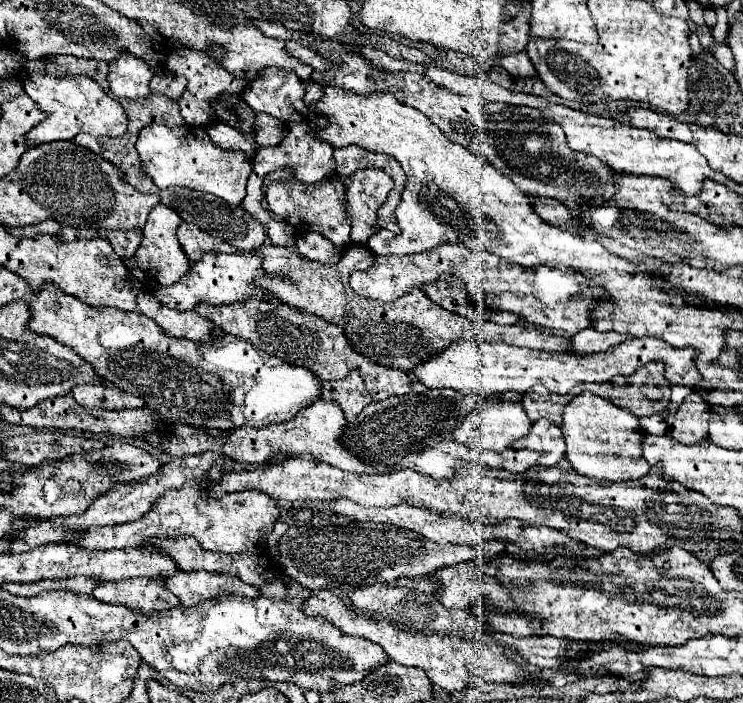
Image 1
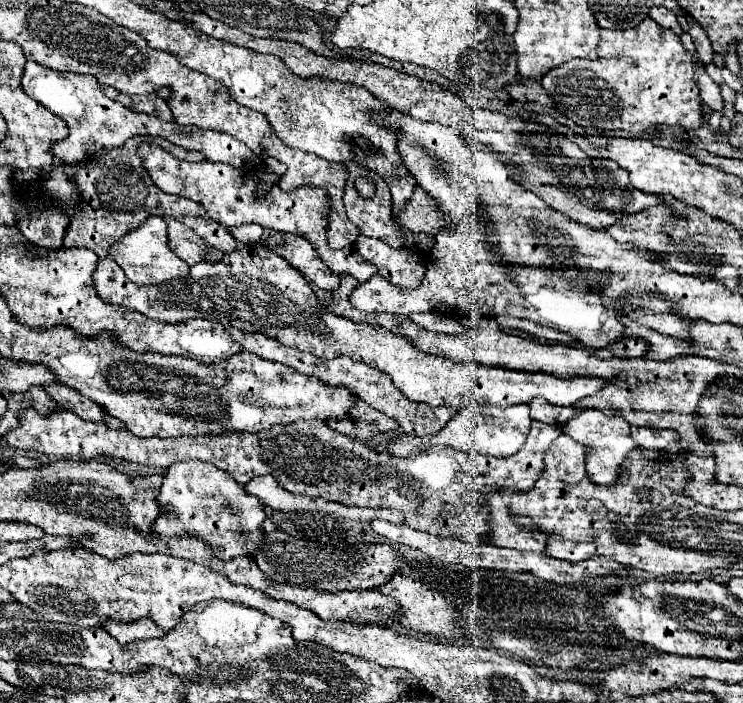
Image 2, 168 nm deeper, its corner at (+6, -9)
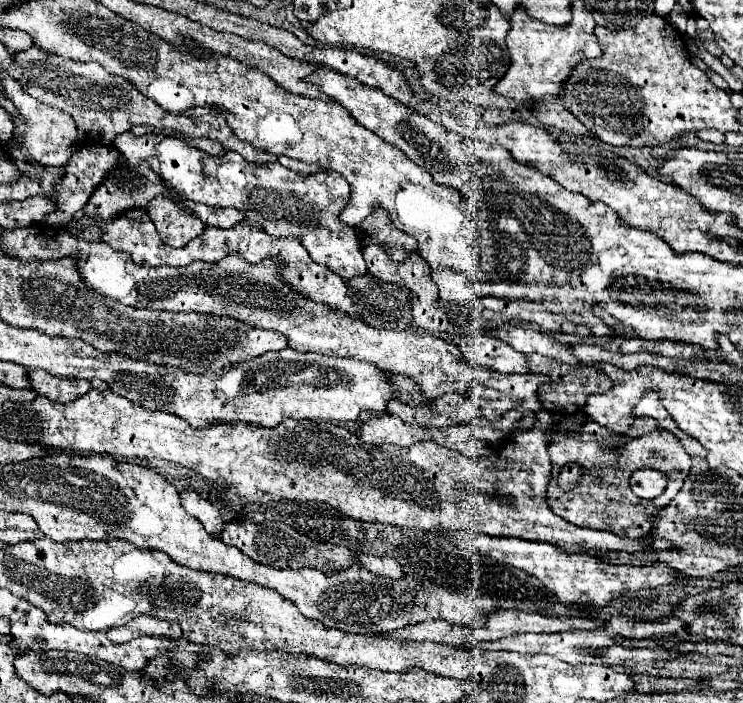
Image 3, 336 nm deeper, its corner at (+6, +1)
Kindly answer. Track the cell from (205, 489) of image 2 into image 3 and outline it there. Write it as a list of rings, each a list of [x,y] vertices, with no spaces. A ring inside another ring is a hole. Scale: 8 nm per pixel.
[[[190,490],[182,492],[180,498],[182,498],[182,506],[186,508],[186,512],[190,516],[198,518],[202,522],[202,526],[206,528],[206,532],[210,532],[212,536],[218,538],[218,532],[222,532],[222,528],[224,528],[218,508],[212,506],[208,500],[204,500],[200,494],[190,492]]]

